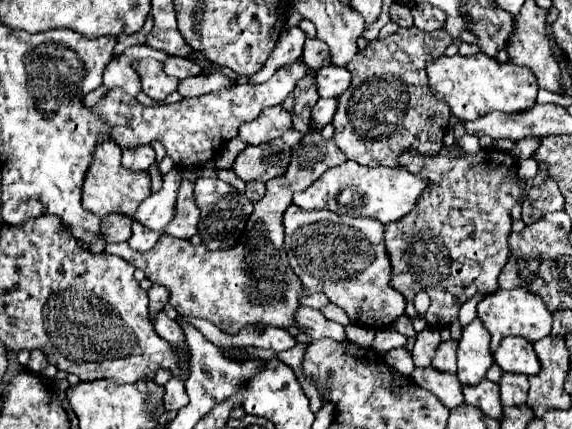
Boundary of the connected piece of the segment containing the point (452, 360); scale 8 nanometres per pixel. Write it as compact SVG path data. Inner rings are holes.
M449 340L443 342L433 358L431 364L435 370L439 372L447 372L447 374L457 374L457 342Z

